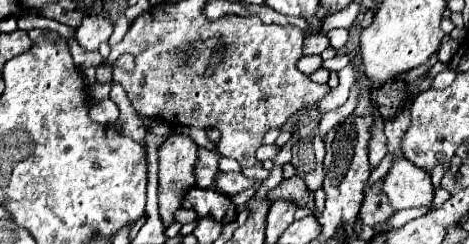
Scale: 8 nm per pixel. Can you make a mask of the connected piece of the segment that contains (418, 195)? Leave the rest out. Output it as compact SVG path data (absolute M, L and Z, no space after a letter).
M399 159L391 165L383 183L383 191L389 197L393 211L423 207L433 209L433 183L431 175L417 169L411 161Z

